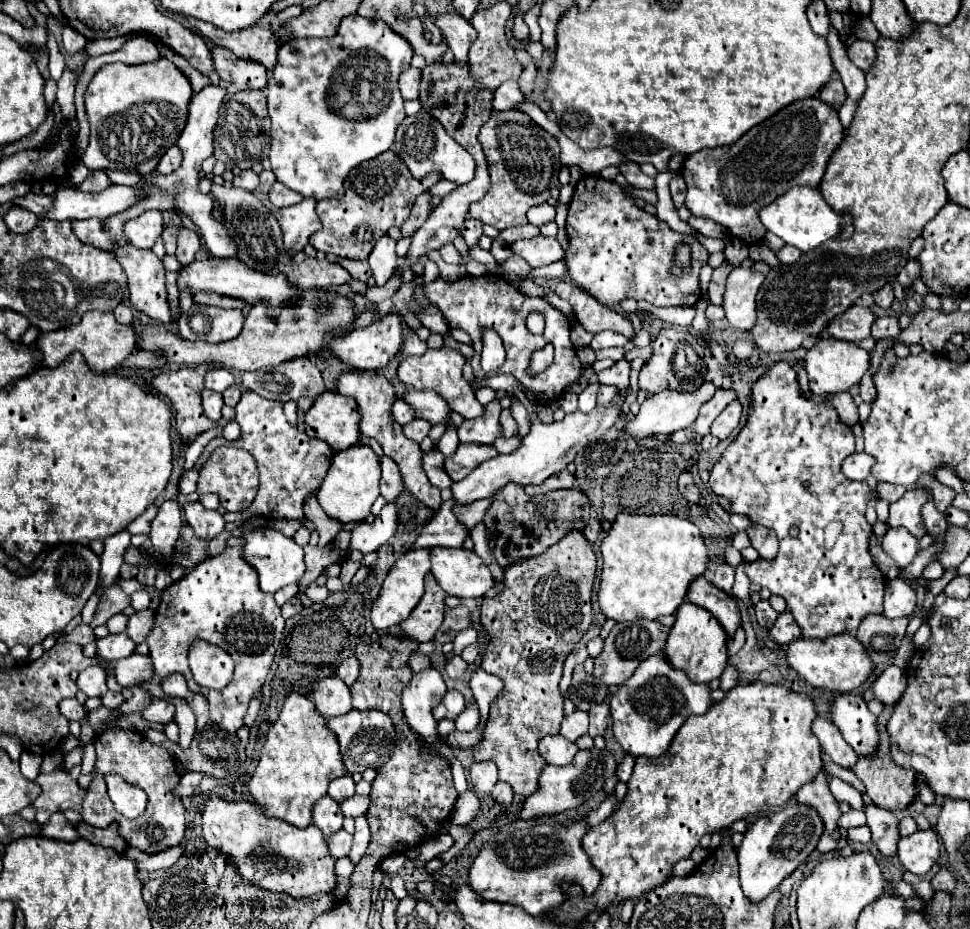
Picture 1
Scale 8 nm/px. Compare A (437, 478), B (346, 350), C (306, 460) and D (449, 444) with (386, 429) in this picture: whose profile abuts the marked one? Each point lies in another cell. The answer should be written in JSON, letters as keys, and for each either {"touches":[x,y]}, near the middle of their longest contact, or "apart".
{"A":{"touches":[427,475]},"B":{"touches":[363,370]},"C":"apart","D":"apart"}

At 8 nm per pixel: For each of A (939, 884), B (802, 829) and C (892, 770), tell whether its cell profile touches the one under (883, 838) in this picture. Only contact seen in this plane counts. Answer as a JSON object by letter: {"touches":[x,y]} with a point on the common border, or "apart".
{"A":"apart","B":"apart","C":{"touches":[884,808]}}

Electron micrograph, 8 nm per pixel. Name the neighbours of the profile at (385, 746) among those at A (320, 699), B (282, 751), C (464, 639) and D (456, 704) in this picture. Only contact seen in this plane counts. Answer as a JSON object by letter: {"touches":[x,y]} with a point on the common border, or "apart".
{"A":{"touches":[339,716]},"B":{"touches":[339,745]},"C":"apart","D":"apart"}

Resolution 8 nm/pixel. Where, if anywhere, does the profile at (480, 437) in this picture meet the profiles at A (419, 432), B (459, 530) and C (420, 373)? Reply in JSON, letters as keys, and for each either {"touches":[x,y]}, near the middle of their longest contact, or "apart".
{"A":"apart","B":"apart","C":{"touches":[477,415]}}

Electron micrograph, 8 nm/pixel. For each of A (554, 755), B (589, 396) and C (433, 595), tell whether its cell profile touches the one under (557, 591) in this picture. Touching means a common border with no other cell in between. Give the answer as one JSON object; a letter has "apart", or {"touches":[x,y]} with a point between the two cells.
{"A":{"touches":[539,743]},"B":"apart","C":"apart"}

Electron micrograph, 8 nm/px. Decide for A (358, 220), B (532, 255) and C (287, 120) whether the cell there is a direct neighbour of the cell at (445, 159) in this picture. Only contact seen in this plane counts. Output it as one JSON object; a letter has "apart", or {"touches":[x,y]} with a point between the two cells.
{"A":{"touches":[409,169]},"B":"apart","C":{"touches":[395,132]}}

